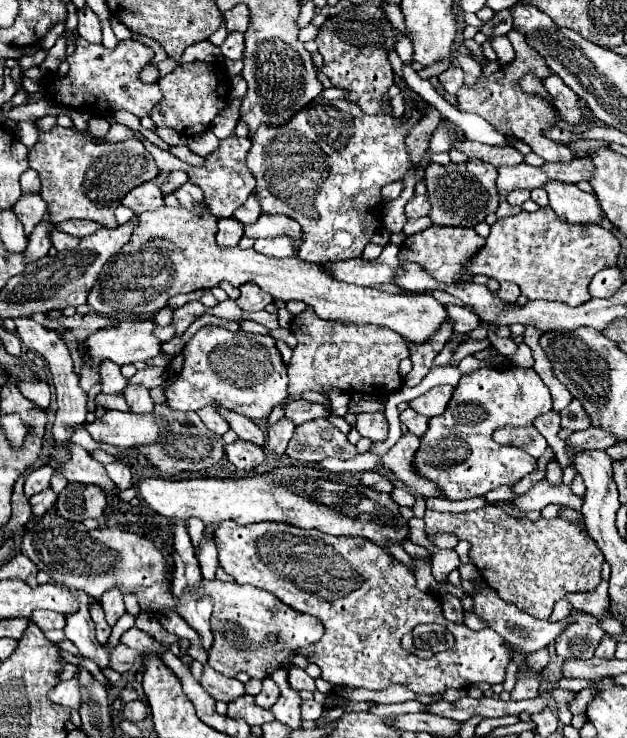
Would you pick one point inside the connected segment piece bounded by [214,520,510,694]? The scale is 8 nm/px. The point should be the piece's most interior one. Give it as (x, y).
(368, 601)

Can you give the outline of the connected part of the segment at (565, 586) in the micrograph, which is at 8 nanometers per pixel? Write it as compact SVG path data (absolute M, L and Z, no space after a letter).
M486 504L474 512L462 514L442 514L434 510L426 510L424 514L426 534L454 534L460 540L470 542L470 560L478 568L484 582L488 582L506 602L516 604L520 610L528 612L534 618L548 618L556 600L566 596L568 592L590 592L600 584L600 568L604 564L604 556L600 548L592 540L582 536L582 528L577 524L568 524L562 518L529 520L527 518L510 518L506 512L496 508L494 504Z

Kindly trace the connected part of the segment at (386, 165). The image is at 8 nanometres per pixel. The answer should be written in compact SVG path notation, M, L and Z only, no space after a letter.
M318 96L302 108L290 122L280 128L260 126L256 136L252 136L252 148L248 152L248 168L256 178L256 196L260 200L262 212L266 214L284 214L302 226L302 244L297 251L301 260L319 264L342 262L350 258L360 258L366 244L378 230L378 216L372 214L376 204L380 204L382 186L392 180L404 178L410 168L410 152L406 148L408 130L422 120L418 108L408 108L404 114L410 116L392 116L392 106L386 104L388 112L384 114L366 114L360 106L352 104L346 98L326 100Z

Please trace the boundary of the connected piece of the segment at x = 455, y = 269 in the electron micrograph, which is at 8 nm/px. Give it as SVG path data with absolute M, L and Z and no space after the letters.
M430 226L424 232L412 234L408 236L402 246L400 246L400 258L408 260L408 262L418 262L426 268L426 272L430 272L432 276L436 276L436 280L452 284L458 280L470 280L472 276L462 272L464 262L484 244L484 238L480 238L474 228L444 228L444 226Z

